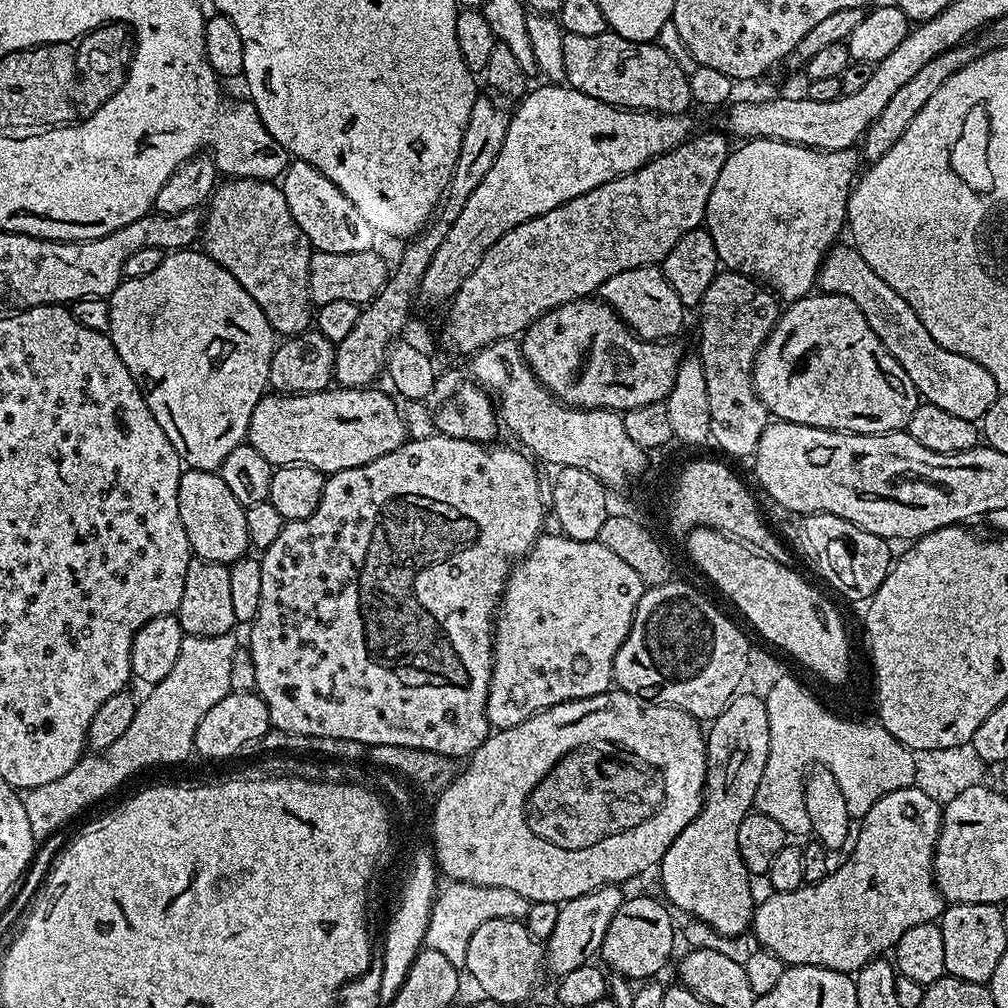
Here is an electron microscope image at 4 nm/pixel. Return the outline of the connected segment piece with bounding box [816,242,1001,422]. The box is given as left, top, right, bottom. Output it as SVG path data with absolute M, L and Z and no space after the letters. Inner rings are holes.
M833 244L824 256L816 282L821 293L850 298L850 302L862 310L862 318L870 322L870 330L878 334L878 342L882 342L882 346L894 354L898 366L902 366L910 382L914 382L921 401L947 410L958 418L983 421L986 410L994 406L1001 393L994 374L990 374L990 370L986 370L986 366L977 360L966 358L961 352L946 350L944 344L938 343L930 330L922 326L922 318L914 306L906 302L906 298L898 294L894 286L886 286L886 282L882 282L879 273L871 268L866 258L862 258L855 244Z

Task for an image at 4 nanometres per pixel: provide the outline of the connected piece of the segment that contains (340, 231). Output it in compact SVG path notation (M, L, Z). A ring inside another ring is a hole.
M292 160L284 169L282 187L294 222L298 222L315 251L330 254L373 251L375 244L372 243L378 240L378 233L366 218L362 218L362 214L358 214L358 206L354 206L354 202L350 202L350 198L346 198L330 178L326 178L326 174L310 166L310 162Z

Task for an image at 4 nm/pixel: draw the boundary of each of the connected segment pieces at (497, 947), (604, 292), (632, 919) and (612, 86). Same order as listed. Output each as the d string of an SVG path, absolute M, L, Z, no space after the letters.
M491 920L478 926L470 934L470 946L466 946L464 968L472 980L497 1005L520 1004L532 996L540 984L540 975L546 972L546 952L541 941L533 938L527 923L518 920Z
M655 264L622 270L614 274L614 278L606 278L598 290L598 296L624 319L624 323L641 340L667 341L684 324L684 303L678 294L674 294L674 286L666 282L663 267Z
M629 895L618 914L614 914L610 927L606 929L606 938L602 938L599 959L605 960L603 963L609 969L612 967L611 971L615 975L632 982L647 982L659 977L659 972L667 966L668 959L672 956L672 943L676 940L676 932L672 929L673 913L661 904L652 896Z
M606 31L602 34L567 34L564 38L564 57L566 58L566 74L564 80L567 87L577 88L582 90L582 94L590 94L590 98L598 98L602 102L612 104L616 108L627 108L629 110L635 110L637 112L658 112L660 114L674 114L679 116L689 111L688 107L693 107L694 101L690 94L690 82L688 81L689 73L682 70L682 66L678 66L678 62L674 62L674 58L670 58L670 54L666 54L666 50L660 48L659 43L649 42L643 44L642 42L634 42L633 40L627 40L622 38L614 31Z

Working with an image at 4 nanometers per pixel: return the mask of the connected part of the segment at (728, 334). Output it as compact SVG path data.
M731 270L717 272L714 282L710 282L710 290L706 290L706 294L700 299L698 313L700 312L701 340L698 359L706 374L706 395L710 398L711 439L714 444L716 440L722 451L729 452L732 456L751 457L770 423L768 408L756 393L752 371L756 365L756 355L772 333L772 327L781 311L781 301L767 287L761 286L753 277Z

